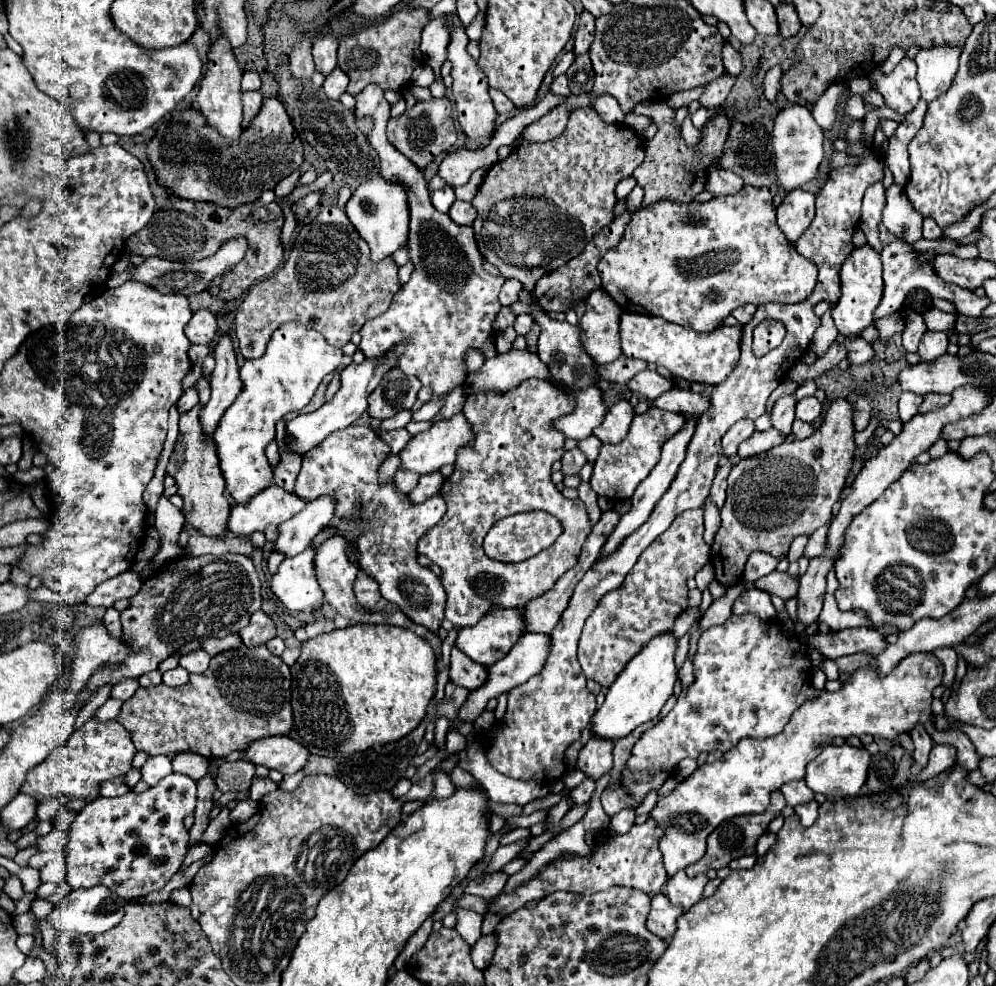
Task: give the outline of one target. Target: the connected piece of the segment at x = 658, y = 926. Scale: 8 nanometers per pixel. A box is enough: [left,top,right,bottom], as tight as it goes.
[646,894,684,938]

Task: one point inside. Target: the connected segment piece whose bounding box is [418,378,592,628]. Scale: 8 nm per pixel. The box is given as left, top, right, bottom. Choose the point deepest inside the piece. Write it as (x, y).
(506, 468)

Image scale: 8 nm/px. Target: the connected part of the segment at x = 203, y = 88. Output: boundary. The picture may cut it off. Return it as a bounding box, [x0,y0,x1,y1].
[196,38,244,140]

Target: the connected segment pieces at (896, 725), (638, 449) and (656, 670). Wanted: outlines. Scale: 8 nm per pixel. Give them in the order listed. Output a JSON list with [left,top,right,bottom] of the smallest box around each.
[[650,652,978,876],[590,406,686,500],[592,632,678,738]]

